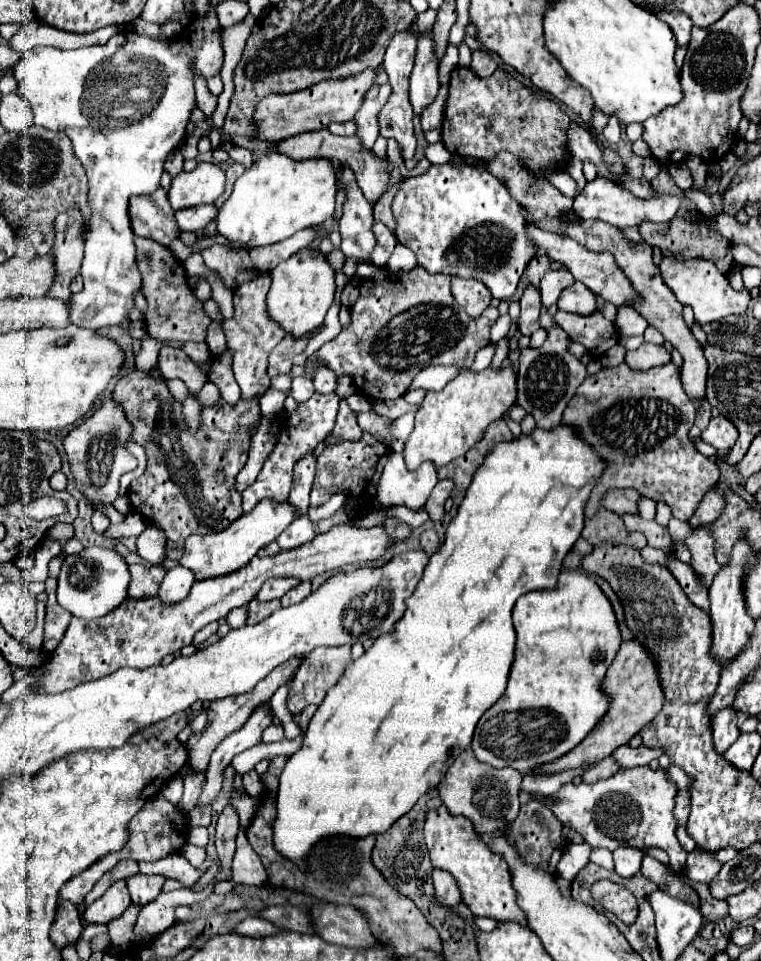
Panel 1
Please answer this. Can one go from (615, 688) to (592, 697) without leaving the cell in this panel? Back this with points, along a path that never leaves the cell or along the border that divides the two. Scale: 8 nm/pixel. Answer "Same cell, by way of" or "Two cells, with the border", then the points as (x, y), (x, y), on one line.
Two cells, with the border (586, 736), (603, 718), (603, 715), (605, 715), (609, 708), (610, 699), (602, 690), (602, 682), (604, 681), (607, 669), (615, 660), (620, 649)

